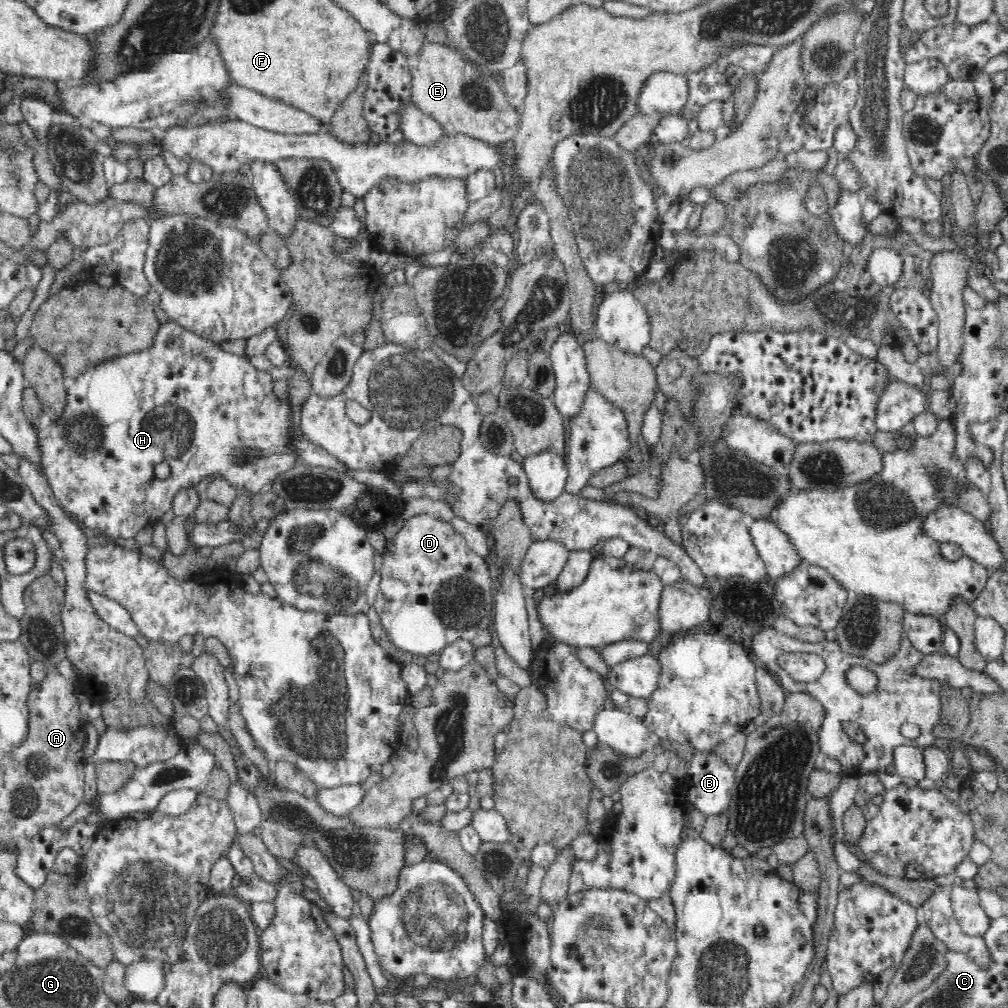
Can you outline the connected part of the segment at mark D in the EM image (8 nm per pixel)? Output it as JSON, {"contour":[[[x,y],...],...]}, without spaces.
{"contour":[[[429,513],[414,515],[405,520],[401,529],[385,544],[380,570],[379,591],[374,600],[383,628],[390,641],[403,652],[428,657],[439,654],[454,641],[471,641],[491,626],[494,593],[490,570],[483,556],[475,553],[449,522]]]}

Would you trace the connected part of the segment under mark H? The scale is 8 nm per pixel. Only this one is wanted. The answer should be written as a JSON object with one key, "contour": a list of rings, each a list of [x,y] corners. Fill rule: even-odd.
{"contour":[[[169,320],[166,324],[160,323],[149,347],[134,353],[117,354],[111,358],[100,359],[98,363],[92,364],[75,376],[74,384],[67,389],[67,406],[60,420],[50,422],[45,428],[38,430],[38,433],[40,433],[44,454],[42,468],[54,497],[60,500],[62,508],[88,532],[98,533],[111,540],[121,538],[126,541],[127,538],[134,537],[144,526],[160,520],[170,510],[174,496],[182,488],[192,487],[204,478],[225,480],[230,486],[248,492],[252,497],[269,489],[278,476],[283,476],[300,463],[294,440],[296,432],[300,431],[300,428],[296,428],[297,424],[290,402],[274,394],[274,381],[268,371],[256,368],[246,355],[239,356],[219,348],[216,343],[188,331],[174,320]]]}

